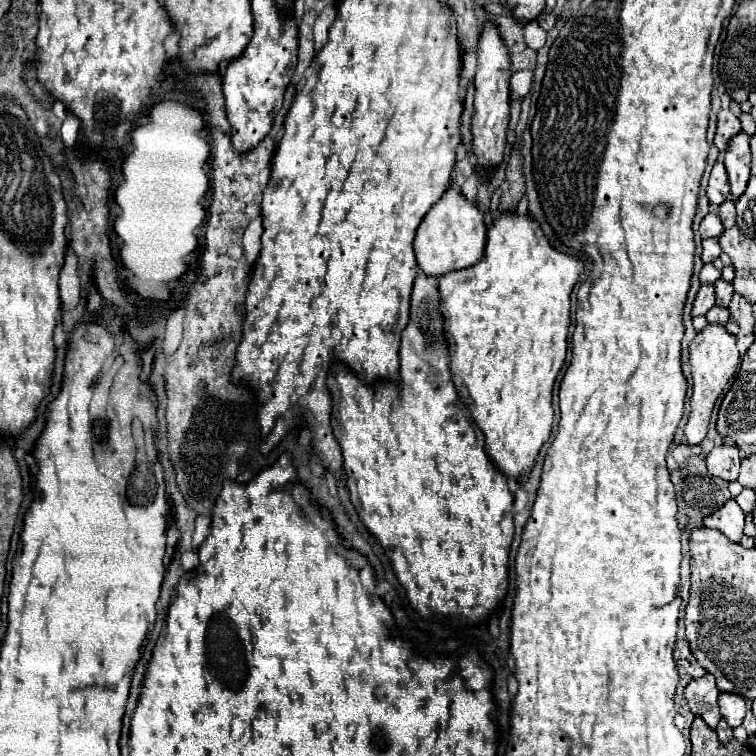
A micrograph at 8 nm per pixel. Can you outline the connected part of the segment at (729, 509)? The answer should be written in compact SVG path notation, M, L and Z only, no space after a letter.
M731 498L731 500L727 500L727 504L723 504L723 508L719 508L719 512L713 512L711 516L707 516L707 520L703 520L703 524L707 528L715 528L715 530L723 532L733 542L739 542L743 536L745 514L739 508L739 504Z

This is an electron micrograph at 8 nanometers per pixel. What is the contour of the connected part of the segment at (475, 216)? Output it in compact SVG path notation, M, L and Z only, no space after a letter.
M449 188L443 198L427 212L421 226L417 228L413 250L419 270L427 276L443 276L447 272L473 266L483 256L487 242L485 234L487 228L479 208L473 202L465 200L459 190Z

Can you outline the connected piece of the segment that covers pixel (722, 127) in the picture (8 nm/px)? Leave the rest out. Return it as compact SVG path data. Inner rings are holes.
M721 108L717 114L717 132L715 132L715 146L725 152L727 142L741 132L741 124L739 118L729 110L729 108Z

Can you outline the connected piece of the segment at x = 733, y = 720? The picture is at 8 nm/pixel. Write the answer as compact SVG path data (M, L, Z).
M723 692L719 696L719 708L721 708L721 716L727 720L727 724L731 728L737 728L741 726L743 718L745 718L745 698L739 696L739 694L729 694L729 692Z

